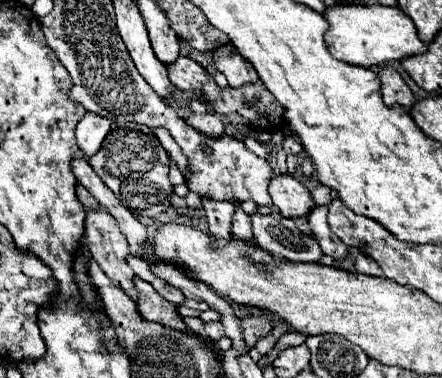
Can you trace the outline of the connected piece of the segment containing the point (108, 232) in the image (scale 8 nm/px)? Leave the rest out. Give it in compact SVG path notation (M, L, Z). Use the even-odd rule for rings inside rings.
M91 210L85 220L85 246L91 252L91 258L99 262L103 272L119 286L131 300L135 300L135 288L131 288L133 270L127 264L129 248L127 240L119 232L119 226L107 212Z

